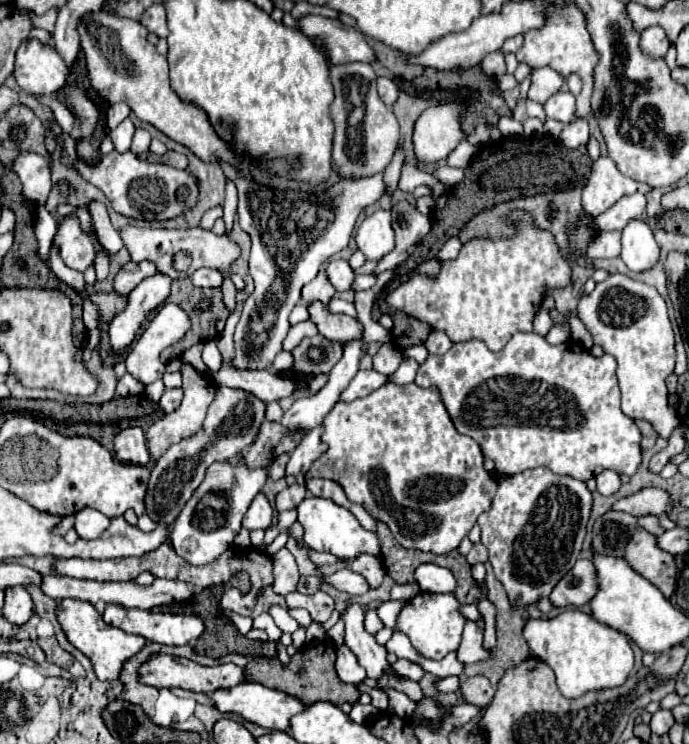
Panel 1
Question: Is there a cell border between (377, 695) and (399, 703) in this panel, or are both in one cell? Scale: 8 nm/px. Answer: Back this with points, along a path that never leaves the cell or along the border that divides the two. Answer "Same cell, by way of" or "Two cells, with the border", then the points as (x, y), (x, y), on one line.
Two cells, with the border (382, 689), (388, 694), (390, 698), (387, 713)

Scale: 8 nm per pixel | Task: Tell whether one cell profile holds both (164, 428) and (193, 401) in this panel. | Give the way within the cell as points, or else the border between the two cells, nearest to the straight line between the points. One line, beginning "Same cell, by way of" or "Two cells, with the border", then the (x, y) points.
Same cell, by way of (184, 422)

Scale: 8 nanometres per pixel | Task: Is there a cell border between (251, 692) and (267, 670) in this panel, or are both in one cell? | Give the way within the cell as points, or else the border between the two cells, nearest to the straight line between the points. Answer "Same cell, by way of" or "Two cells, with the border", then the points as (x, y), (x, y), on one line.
Two cells, with the border (246, 681), (256, 681), (271, 687), (271, 689), (278, 689), (283, 691), (283, 693), (298, 697), (308, 706)

